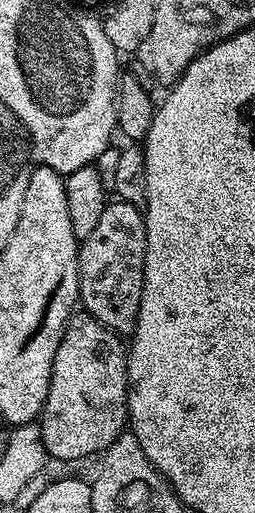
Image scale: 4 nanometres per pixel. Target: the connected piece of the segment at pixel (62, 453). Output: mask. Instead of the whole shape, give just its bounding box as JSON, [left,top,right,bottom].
[40,315,128,463]

